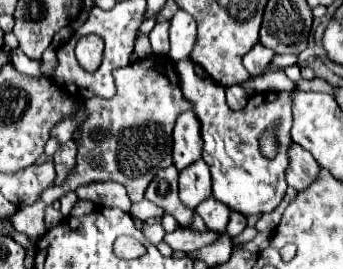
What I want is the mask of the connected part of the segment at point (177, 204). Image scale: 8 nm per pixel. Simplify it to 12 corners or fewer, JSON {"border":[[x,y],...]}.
{"border":[[177,168],[161,170],[145,198],[175,216],[179,225],[191,222],[193,210],[177,194]]}

